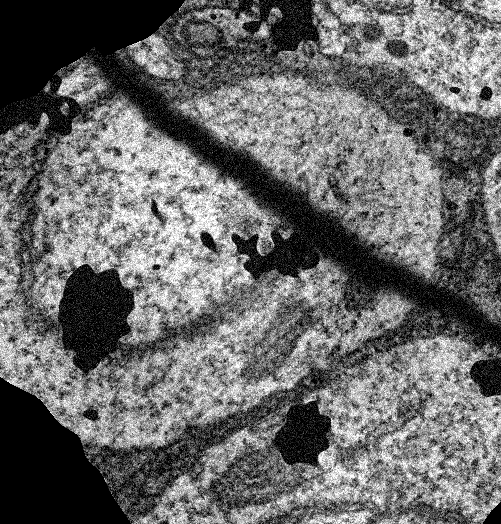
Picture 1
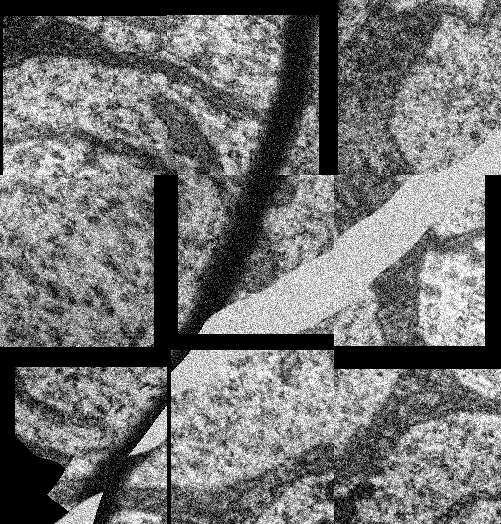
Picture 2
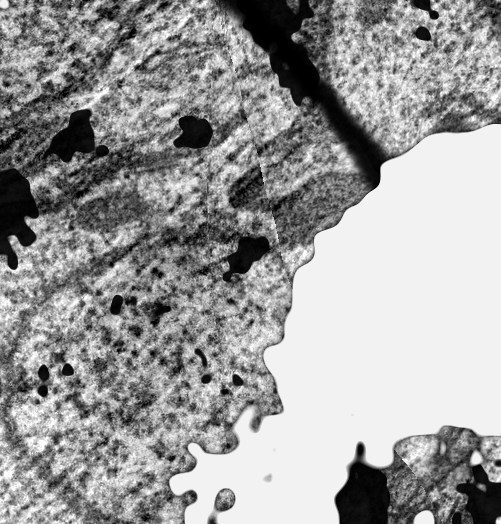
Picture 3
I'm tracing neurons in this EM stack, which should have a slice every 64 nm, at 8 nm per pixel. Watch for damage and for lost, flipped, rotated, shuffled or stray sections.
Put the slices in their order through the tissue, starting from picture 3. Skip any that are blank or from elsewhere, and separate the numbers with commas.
3, 2, 1

